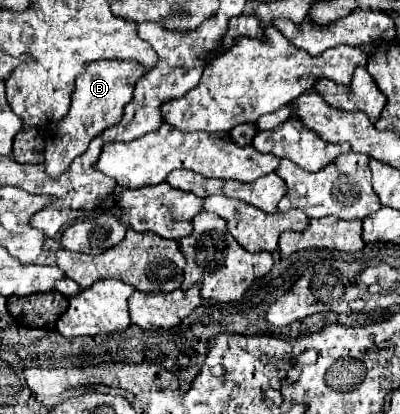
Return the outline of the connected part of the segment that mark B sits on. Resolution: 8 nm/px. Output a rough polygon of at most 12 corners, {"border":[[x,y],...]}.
{"border":[[101,60],[77,78],[69,114],[45,140],[57,180],[119,122],[145,72]]}

